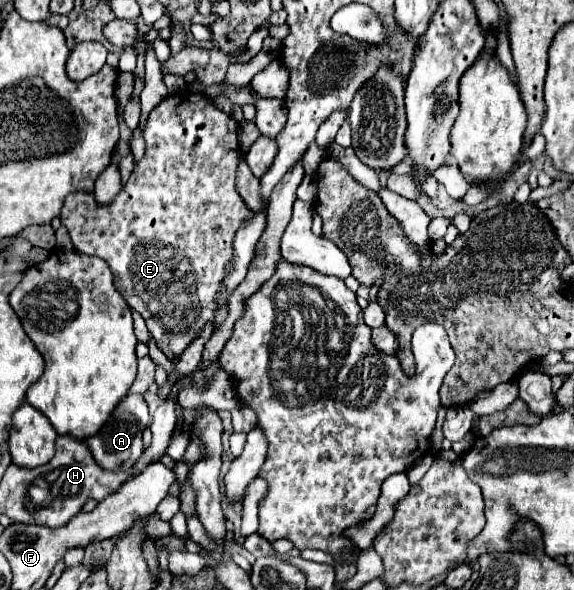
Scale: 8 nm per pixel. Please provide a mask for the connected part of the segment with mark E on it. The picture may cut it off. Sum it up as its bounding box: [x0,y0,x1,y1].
[60,91,250,361]

